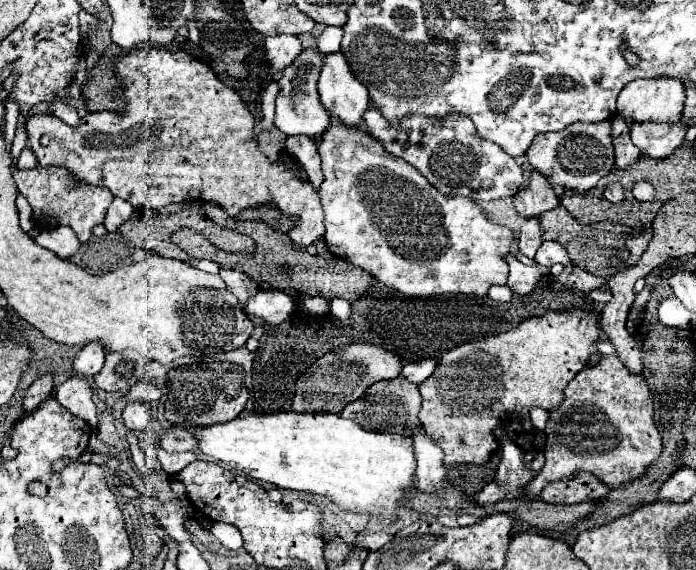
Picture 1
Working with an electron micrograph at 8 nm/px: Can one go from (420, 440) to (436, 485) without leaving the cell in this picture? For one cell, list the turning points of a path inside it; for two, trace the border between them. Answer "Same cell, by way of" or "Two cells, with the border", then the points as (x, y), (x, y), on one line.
Same cell, by way of (433, 463)

